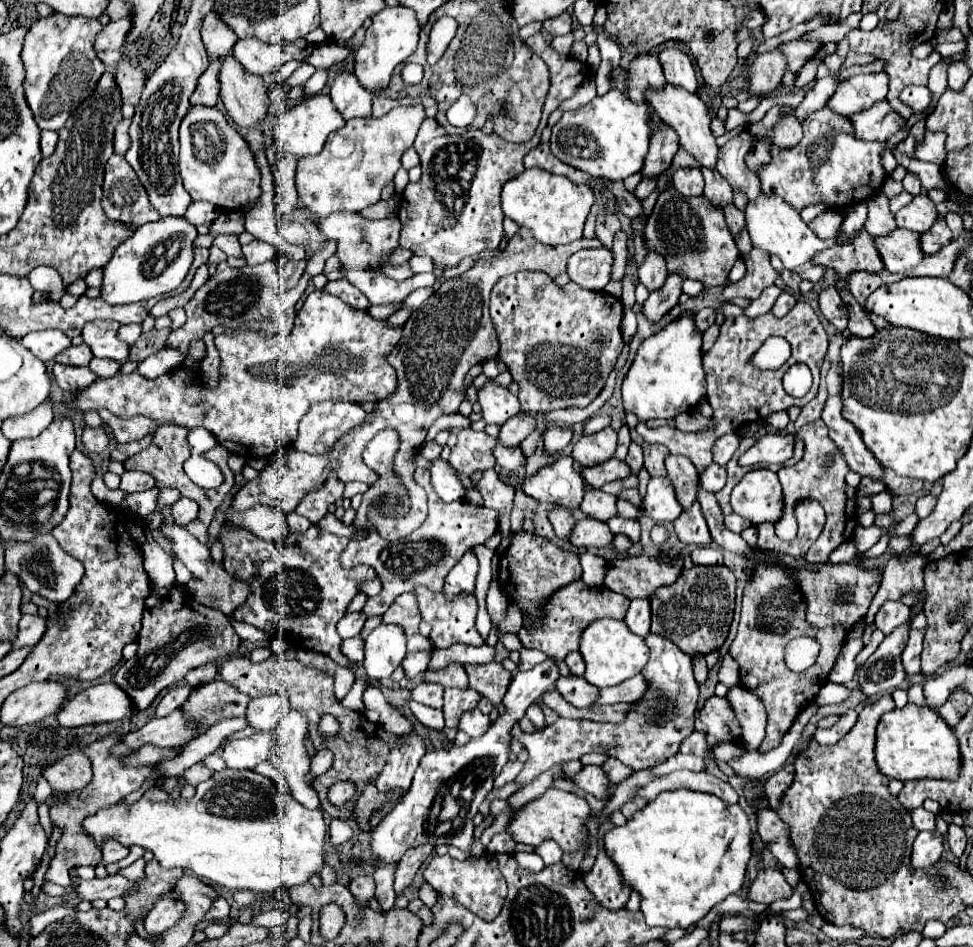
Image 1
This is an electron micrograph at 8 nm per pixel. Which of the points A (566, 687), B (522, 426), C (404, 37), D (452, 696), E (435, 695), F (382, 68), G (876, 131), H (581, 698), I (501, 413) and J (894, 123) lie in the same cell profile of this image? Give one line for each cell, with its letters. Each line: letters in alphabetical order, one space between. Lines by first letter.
A H
B
C F
D
E
G J
I

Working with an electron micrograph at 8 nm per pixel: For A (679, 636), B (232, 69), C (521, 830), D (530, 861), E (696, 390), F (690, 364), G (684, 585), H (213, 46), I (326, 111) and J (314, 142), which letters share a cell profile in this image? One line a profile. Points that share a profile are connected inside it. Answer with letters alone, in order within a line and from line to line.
A G
B
C
D
E F
H
I J

